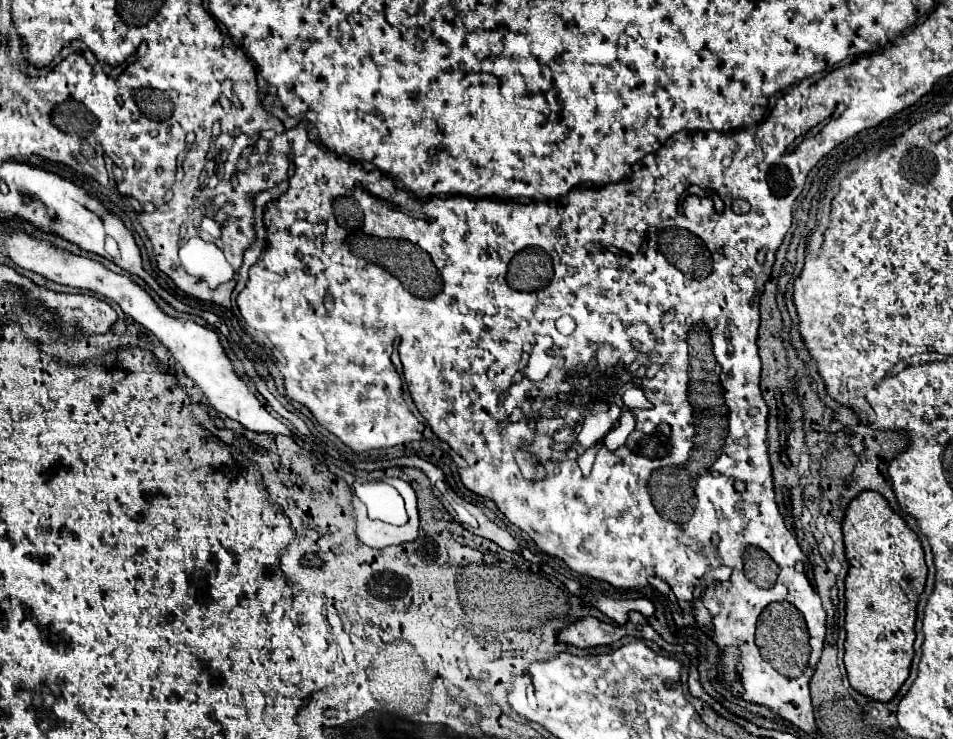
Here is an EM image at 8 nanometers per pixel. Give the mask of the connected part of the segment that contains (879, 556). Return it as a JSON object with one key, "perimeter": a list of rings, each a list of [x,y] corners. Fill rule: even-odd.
{"perimeter":[[[866,490],[852,500],[842,530],[850,562],[844,654],[848,680],[856,692],[878,702],[890,702],[906,682],[914,658],[916,606],[926,582],[924,550],[918,534],[874,490]]]}

